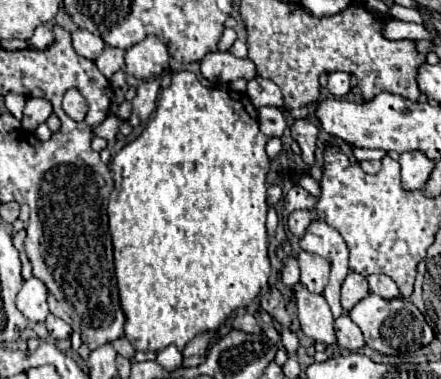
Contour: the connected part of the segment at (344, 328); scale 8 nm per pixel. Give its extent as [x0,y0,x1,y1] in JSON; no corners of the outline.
[334,315,366,353]

